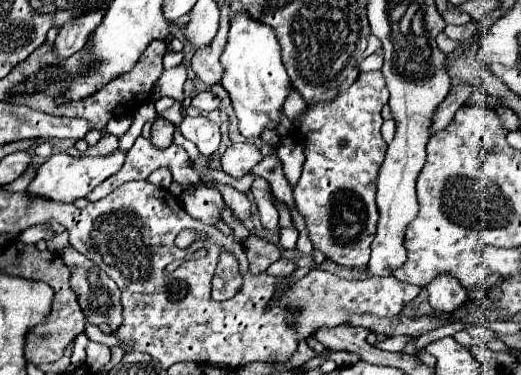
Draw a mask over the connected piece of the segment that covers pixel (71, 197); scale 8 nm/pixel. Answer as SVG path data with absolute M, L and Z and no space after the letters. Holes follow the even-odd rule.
M59 152L59 154L53 154L43 166L39 166L37 170L37 176L33 178L33 182L29 184L29 188L25 190L29 196L33 198L49 198L49 200L55 200L55 202L75 202L77 198L85 198L97 184L101 184L105 178L113 176L125 162L125 154L123 152L113 152L105 158L87 158L87 156L81 156L81 158L73 158L65 152ZM71 186L87 186L87 188L71 188Z

